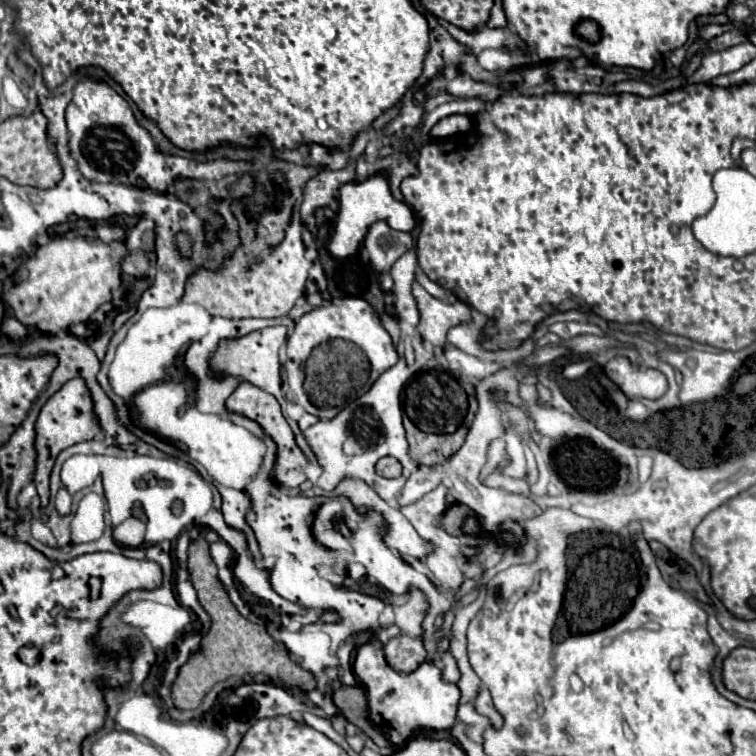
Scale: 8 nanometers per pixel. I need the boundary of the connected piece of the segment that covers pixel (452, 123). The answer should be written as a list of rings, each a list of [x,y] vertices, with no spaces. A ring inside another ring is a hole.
[[[452,115],[448,119],[442,119],[436,127],[432,127],[430,131],[430,137],[434,139],[442,139],[442,137],[450,137],[450,135],[456,135],[456,133],[466,133],[472,129],[472,119],[466,117],[466,115]]]

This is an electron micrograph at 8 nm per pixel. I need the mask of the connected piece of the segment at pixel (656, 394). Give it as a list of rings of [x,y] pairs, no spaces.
[[[616,355],[604,367],[608,379],[612,379],[628,399],[660,399],[666,389],[668,381],[666,375],[658,369],[642,369],[634,367],[628,357]]]

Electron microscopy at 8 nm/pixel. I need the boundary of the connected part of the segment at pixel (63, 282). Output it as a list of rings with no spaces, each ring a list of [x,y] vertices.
[[[82,237],[76,239],[54,239],[44,247],[38,247],[36,255],[30,257],[14,277],[4,281],[4,301],[10,305],[16,319],[20,319],[28,327],[36,327],[44,333],[56,335],[66,331],[72,323],[88,321],[88,317],[102,305],[112,301],[112,291],[122,285],[122,259],[128,257],[128,249],[124,241],[104,243],[100,239],[86,241]]]

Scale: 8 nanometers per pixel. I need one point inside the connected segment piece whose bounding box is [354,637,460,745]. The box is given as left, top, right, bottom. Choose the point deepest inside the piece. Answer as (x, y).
(405, 704)

